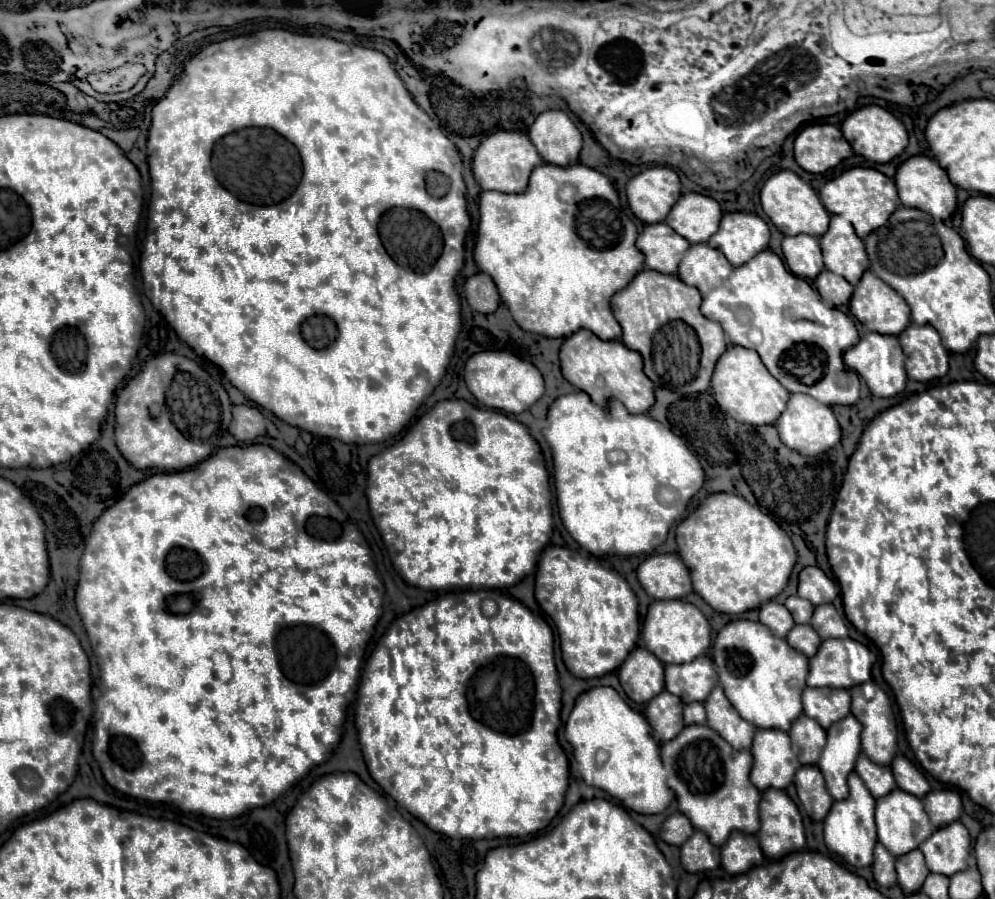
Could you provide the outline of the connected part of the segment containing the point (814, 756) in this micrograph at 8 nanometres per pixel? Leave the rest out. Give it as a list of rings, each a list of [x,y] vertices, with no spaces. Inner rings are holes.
[[[801,714],[791,724],[791,744],[795,746],[795,754],[801,764],[815,764],[825,746],[825,730],[809,716]]]

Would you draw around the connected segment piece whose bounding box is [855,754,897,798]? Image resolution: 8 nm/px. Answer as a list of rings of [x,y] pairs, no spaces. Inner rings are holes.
[[[861,754],[857,758],[855,772],[861,776],[863,784],[869,788],[869,792],[875,798],[881,798],[881,796],[885,796],[885,794],[889,794],[891,790],[897,788],[895,780],[893,780],[893,774],[891,774],[891,768],[871,762],[865,754]]]

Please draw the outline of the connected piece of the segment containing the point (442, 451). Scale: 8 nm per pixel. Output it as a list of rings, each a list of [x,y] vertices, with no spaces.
[[[441,400],[412,425],[405,435],[389,446],[387,450],[369,458],[369,474],[367,474],[367,500],[373,522],[389,548],[389,556],[393,560],[395,570],[401,578],[417,588],[425,590],[447,590],[447,588],[507,588],[531,574],[537,566],[537,559],[550,542],[553,532],[553,514],[551,504],[551,488],[549,474],[545,468],[545,458],[537,440],[529,434],[527,426],[521,422],[497,412],[473,406],[467,400]]]

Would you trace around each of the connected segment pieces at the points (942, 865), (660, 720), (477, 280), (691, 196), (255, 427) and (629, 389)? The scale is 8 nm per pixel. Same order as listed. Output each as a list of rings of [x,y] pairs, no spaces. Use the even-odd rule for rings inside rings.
[[[951,822],[951,826],[943,826],[943,830],[935,830],[923,840],[919,850],[931,872],[953,876],[967,868],[971,838],[961,822]]]
[[[663,690],[651,702],[647,702],[645,716],[653,728],[653,736],[659,742],[667,742],[679,734],[683,724],[683,702],[675,694]]]
[[[477,272],[475,276],[469,276],[463,284],[465,290],[465,298],[469,302],[469,306],[481,314],[491,314],[497,310],[499,306],[499,294],[495,288],[495,282],[491,280],[491,276]]]
[[[687,192],[675,202],[665,222],[691,244],[697,244],[707,242],[717,232],[719,220],[721,206],[717,200],[699,192]]]
[[[233,406],[233,418],[229,432],[239,440],[239,442],[251,442],[257,436],[265,434],[265,418],[255,406]]]
[[[579,330],[563,342],[559,350],[559,360],[565,380],[569,380],[577,390],[587,390],[593,402],[607,402],[607,398],[619,398],[619,402],[623,402],[623,406],[627,406],[631,414],[649,412],[649,408],[655,404],[653,382],[643,372],[641,354],[627,348],[619,340],[605,342],[589,330]]]

